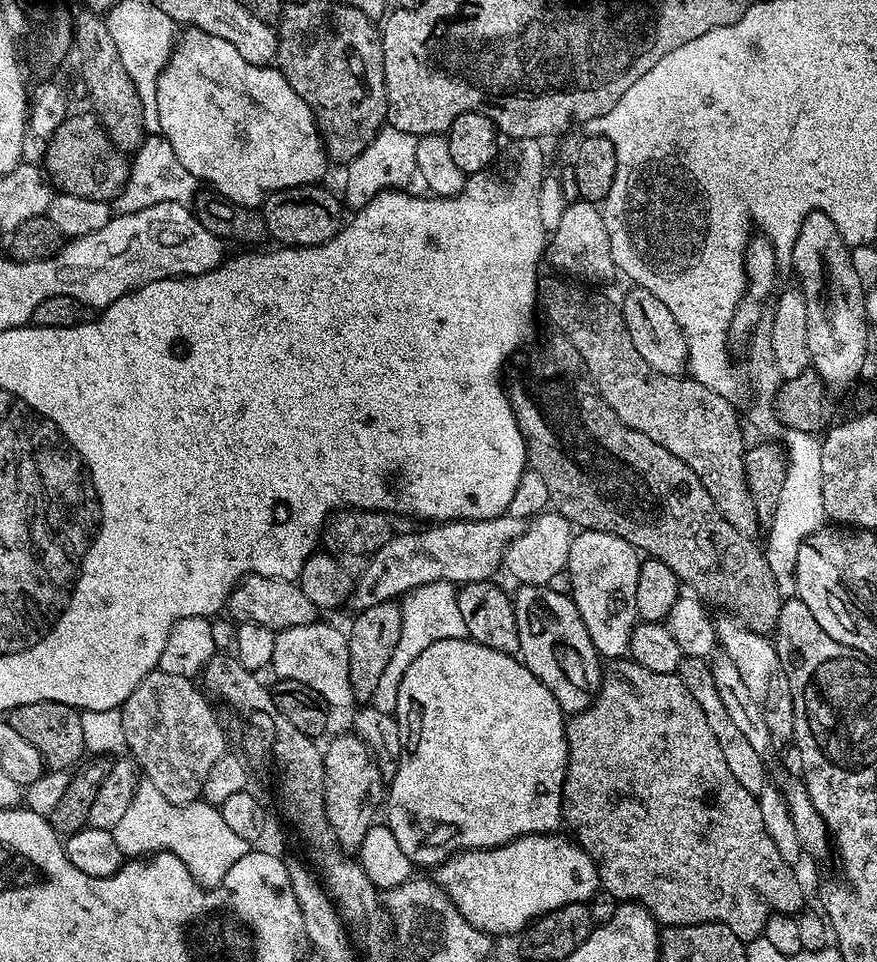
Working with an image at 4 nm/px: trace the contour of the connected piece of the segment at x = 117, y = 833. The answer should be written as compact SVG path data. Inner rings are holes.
M147 778L137 783L134 798L130 806L126 806L126 814L122 814L122 822L118 822L118 826L112 829L111 834L128 858L144 858L157 852L174 854L188 867L190 874L202 888L216 888L224 883L226 874L230 874L230 866L234 866L234 862L238 862L238 858L242 858L250 850L249 840L232 833L230 826L226 826L217 805L203 802L175 804L162 798L162 794L158 794L158 786L151 784Z

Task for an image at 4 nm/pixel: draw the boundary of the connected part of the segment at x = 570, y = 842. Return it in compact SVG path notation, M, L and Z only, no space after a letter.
M537 834L520 836L497 848L473 848L461 850L448 857L435 869L435 883L438 884L462 919L473 924L477 930L492 938L508 936L511 932L523 933L534 920L548 912L558 910L567 904L582 904L591 901L600 888L600 875L596 863L582 850L575 839L561 834Z

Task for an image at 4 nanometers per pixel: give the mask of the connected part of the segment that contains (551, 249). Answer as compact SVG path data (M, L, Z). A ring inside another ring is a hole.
M574 200L565 205L558 228L550 234L546 258L557 273L574 280L604 280L616 272L605 232L604 215L593 201Z

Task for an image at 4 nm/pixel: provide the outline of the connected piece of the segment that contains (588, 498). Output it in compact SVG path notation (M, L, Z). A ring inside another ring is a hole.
M553 334L541 352L532 356L520 380L507 385L508 401L528 451L527 467L537 472L550 490L550 504L577 529L612 532L641 553L658 558L674 570L681 585L688 584L693 593L713 609L727 610L762 636L771 637L778 626L782 597L778 582L765 556L765 549L751 536L738 534L714 506L714 498L702 486L698 474L674 458L666 446L650 442L646 434L626 426L600 397L595 383L586 375L578 350L563 336Z

